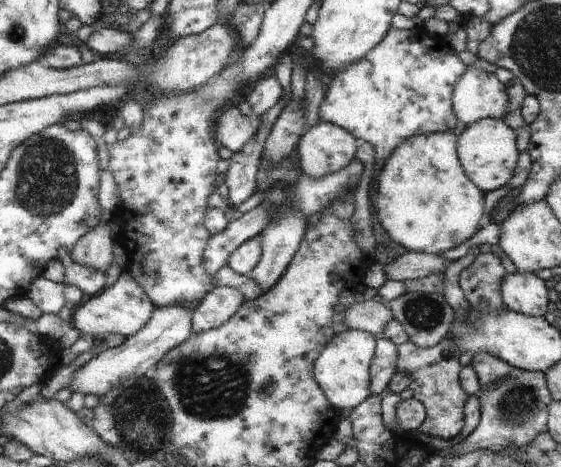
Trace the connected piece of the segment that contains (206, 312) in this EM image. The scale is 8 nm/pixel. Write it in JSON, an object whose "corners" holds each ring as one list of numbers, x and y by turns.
{"corners":[[216,286,194,311,193,331,202,334,224,326,243,304,244,296,238,288]]}

